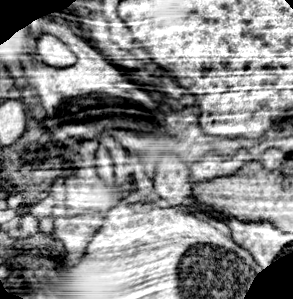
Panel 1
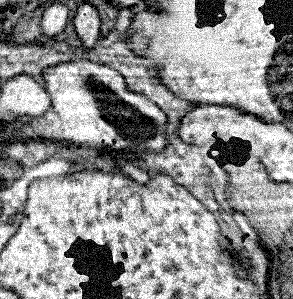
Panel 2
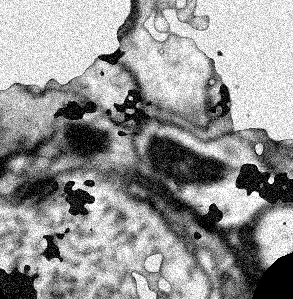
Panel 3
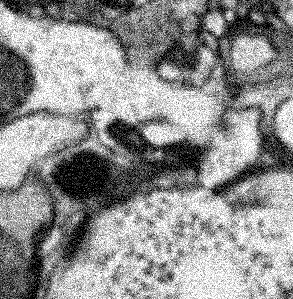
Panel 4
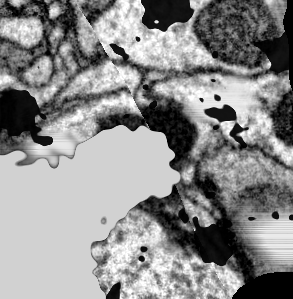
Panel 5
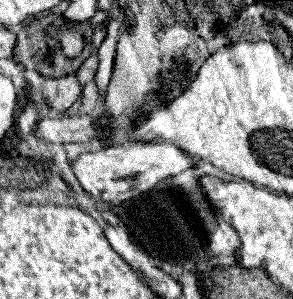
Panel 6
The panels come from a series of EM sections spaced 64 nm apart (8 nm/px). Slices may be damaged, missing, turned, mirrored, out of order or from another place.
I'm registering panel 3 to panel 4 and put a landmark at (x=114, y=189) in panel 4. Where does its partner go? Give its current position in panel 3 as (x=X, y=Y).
(x=102, y=170)

